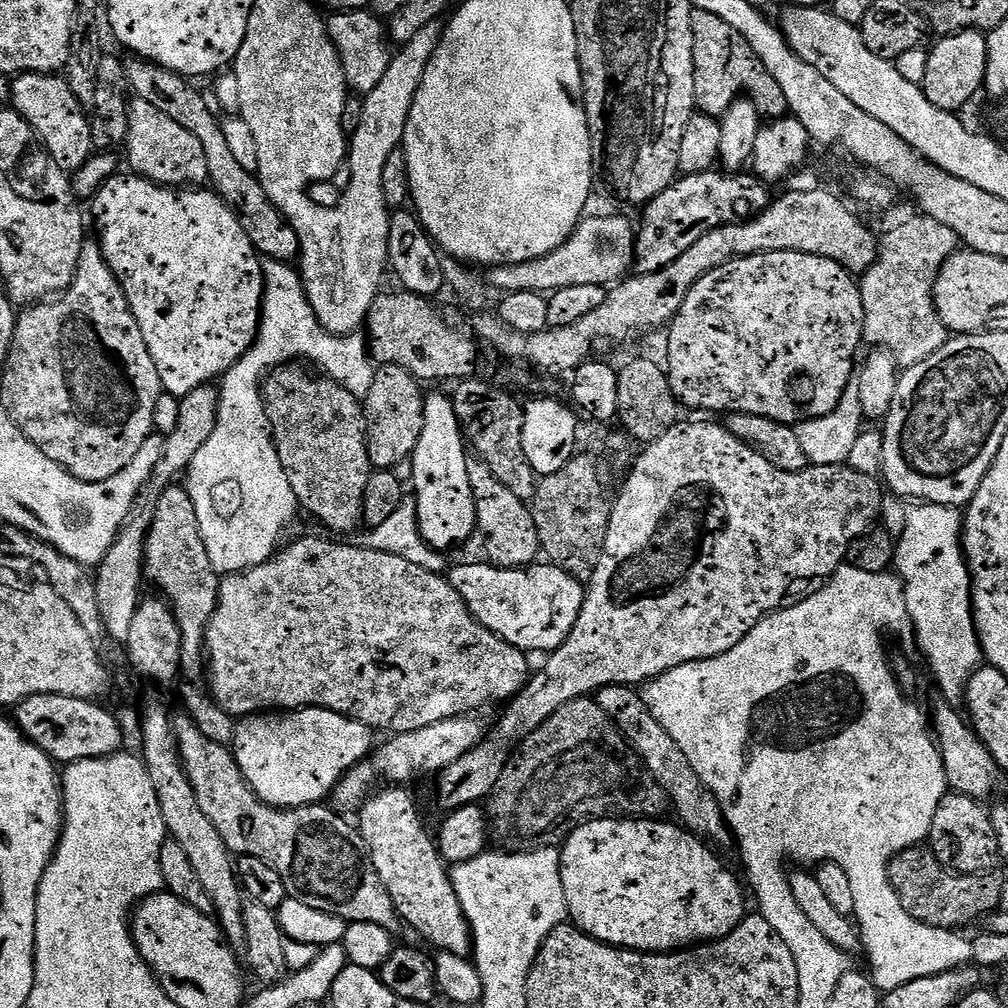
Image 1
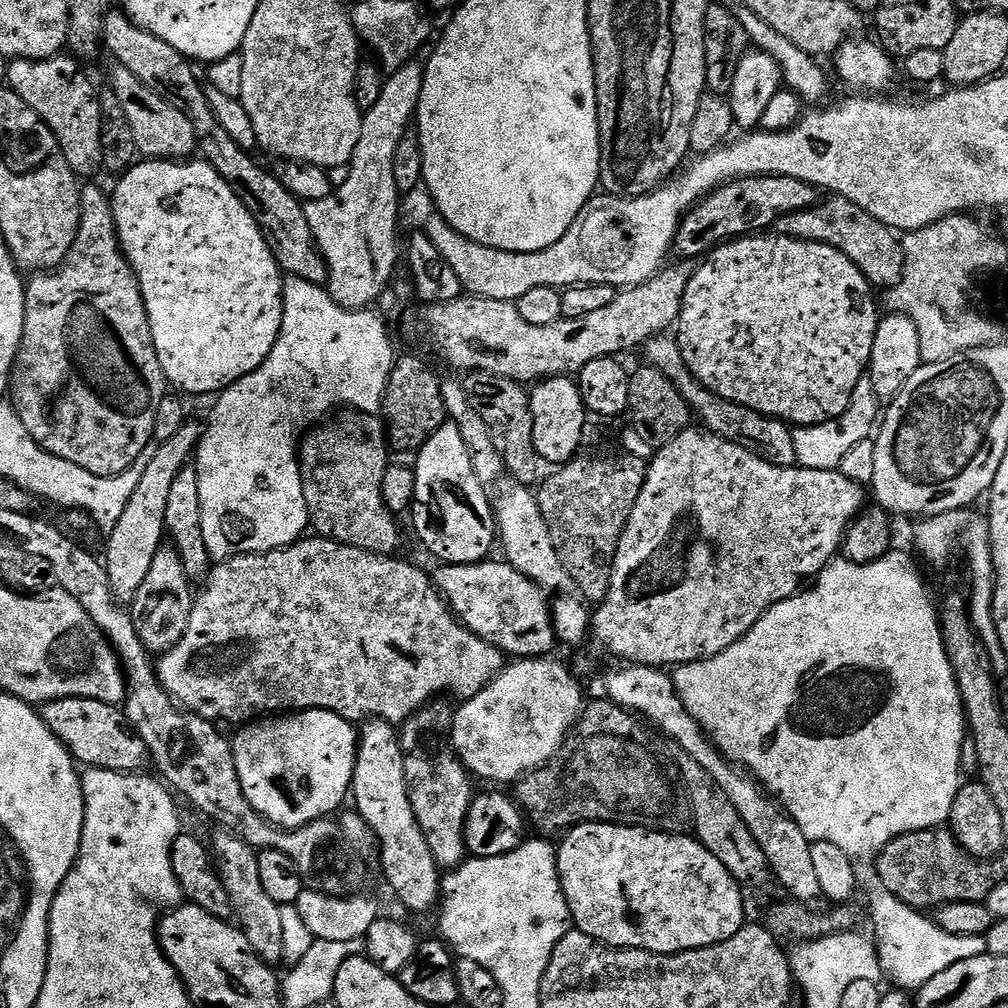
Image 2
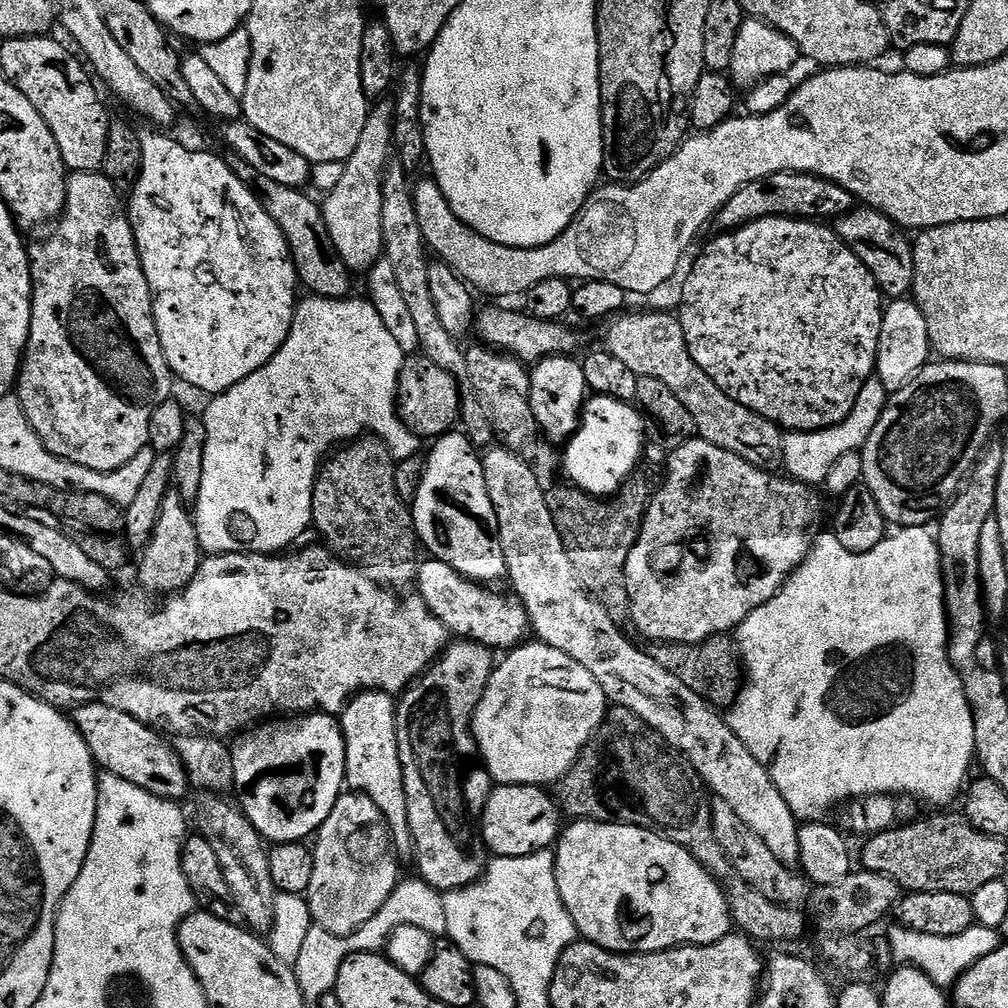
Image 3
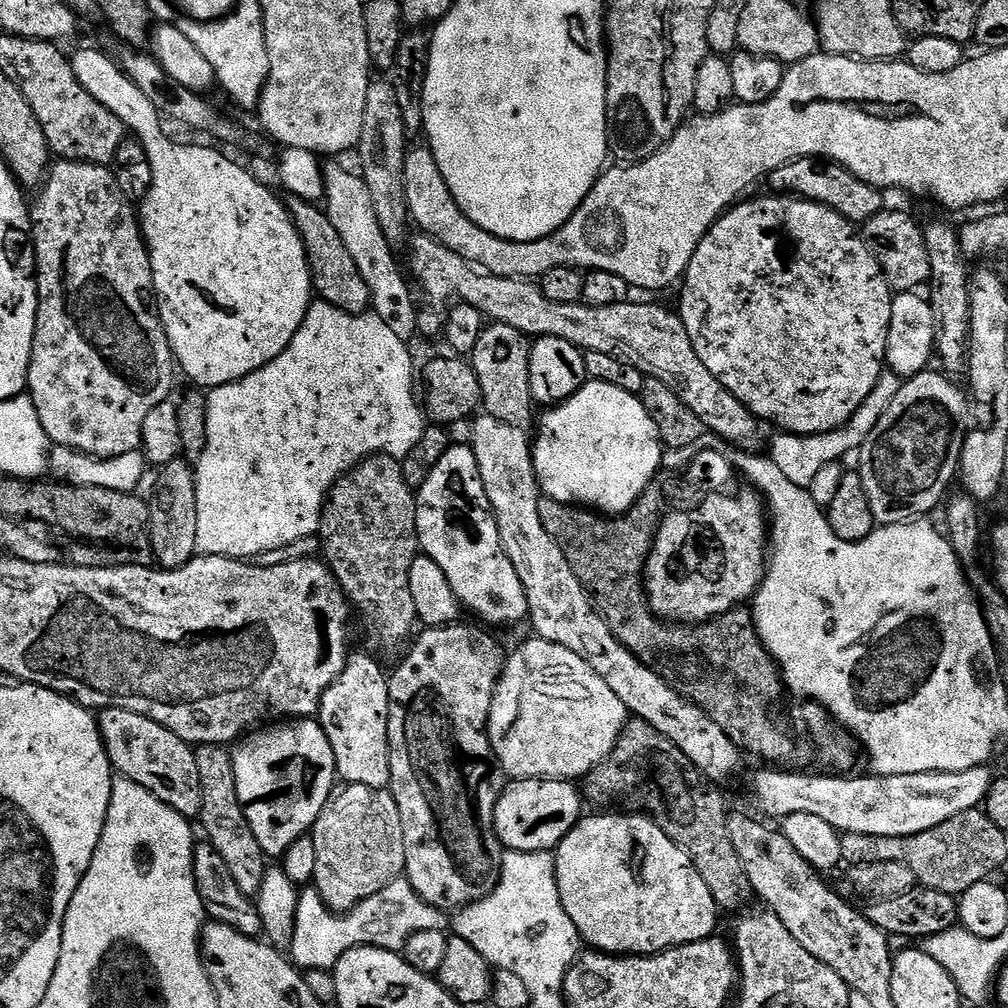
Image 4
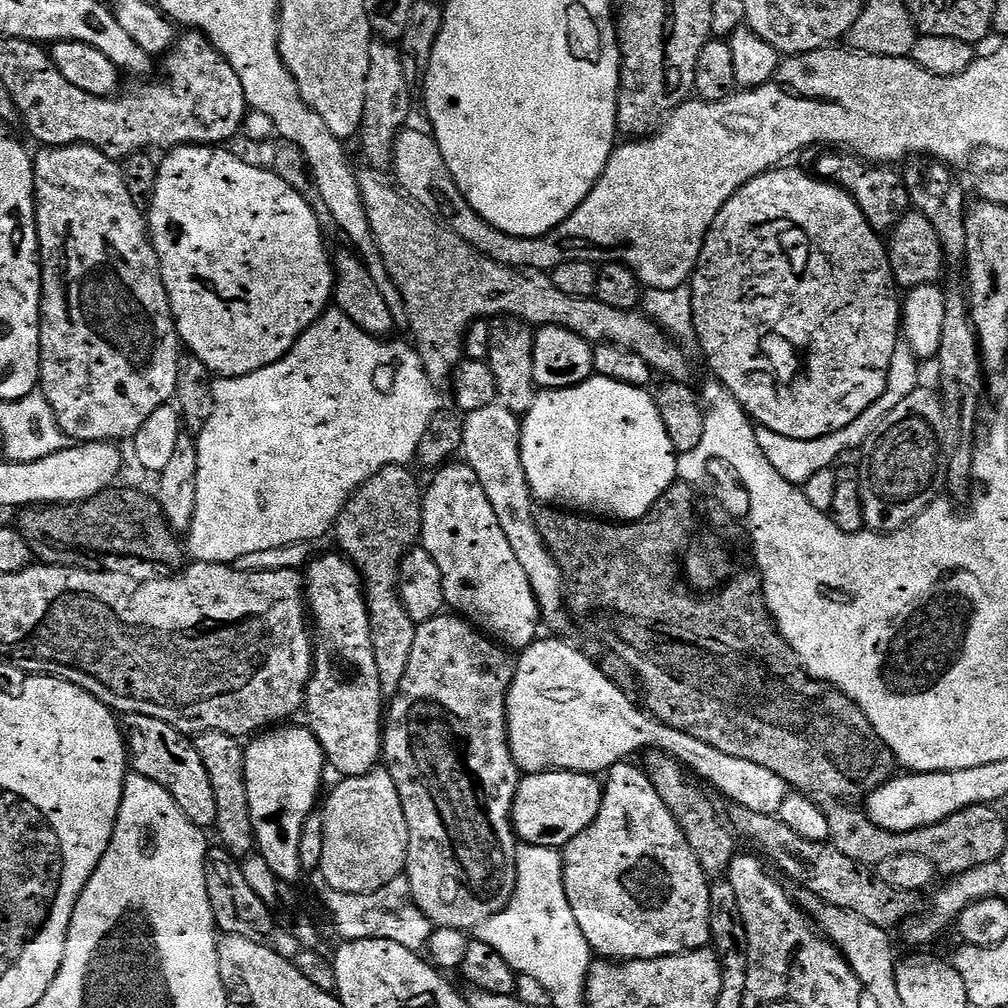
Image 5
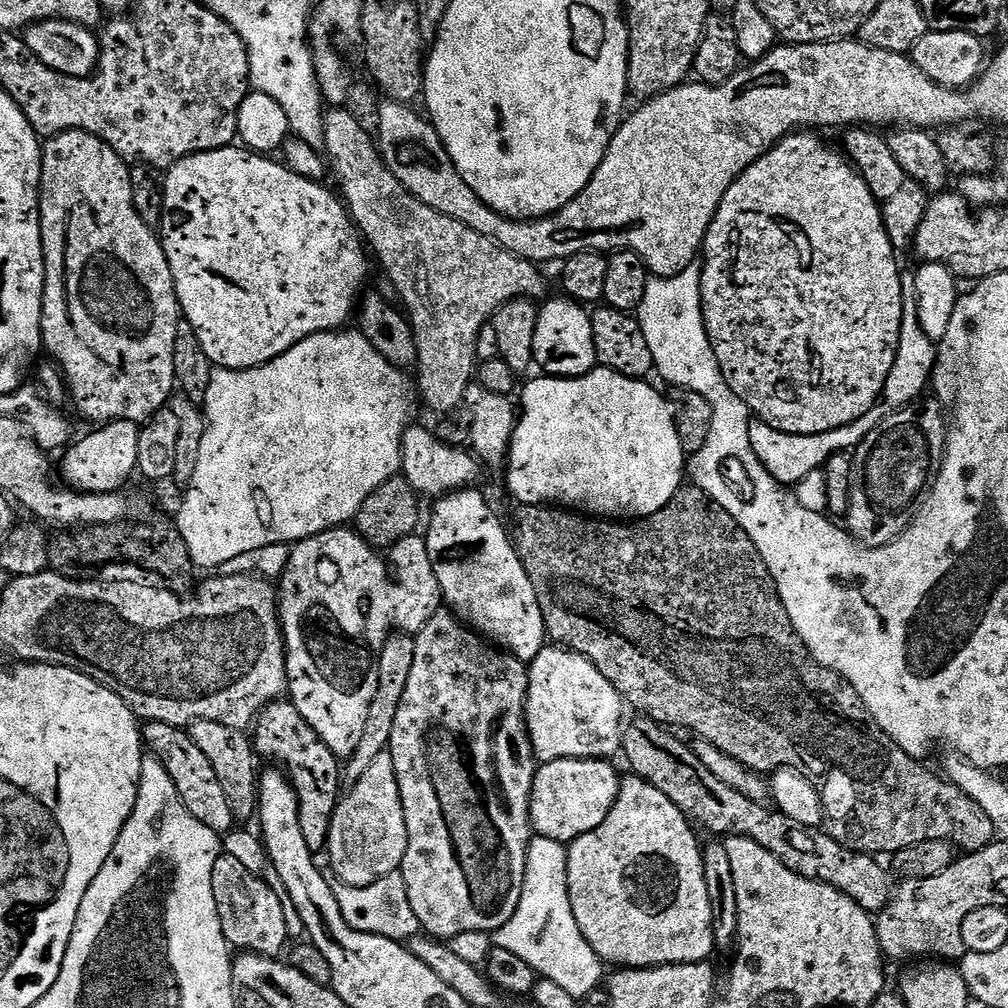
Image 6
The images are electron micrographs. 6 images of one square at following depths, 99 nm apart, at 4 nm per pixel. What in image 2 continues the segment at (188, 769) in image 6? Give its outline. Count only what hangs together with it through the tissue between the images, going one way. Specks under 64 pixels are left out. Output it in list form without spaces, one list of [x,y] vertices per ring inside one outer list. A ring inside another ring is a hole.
[[[62,698],[51,700],[39,705],[38,713],[44,725],[64,743],[68,753],[72,755],[77,765],[88,768],[101,768],[102,770],[114,770],[115,772],[139,773],[144,763],[149,763],[150,749],[141,737],[132,731],[125,713],[119,707],[108,704],[107,699],[95,700],[94,698]]]

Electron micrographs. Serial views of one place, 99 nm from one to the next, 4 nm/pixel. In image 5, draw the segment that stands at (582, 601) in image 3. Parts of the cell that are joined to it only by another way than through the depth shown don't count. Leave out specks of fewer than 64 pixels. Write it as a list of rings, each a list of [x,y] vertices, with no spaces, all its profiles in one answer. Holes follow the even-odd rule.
[[[497,402],[490,406],[482,406],[482,410],[474,410],[463,417],[464,447],[463,459],[478,474],[478,482],[482,482],[482,490],[486,490],[486,498],[490,498],[490,506],[494,506],[494,514],[498,518],[498,526],[502,526],[502,534],[506,534],[506,542],[510,542],[510,550],[514,550],[522,570],[526,570],[526,578],[530,578],[530,586],[536,595],[540,614],[545,625],[553,628],[553,633],[560,634],[570,621],[566,611],[566,585],[564,572],[560,564],[552,556],[546,546],[542,534],[536,525],[534,497],[526,470],[522,466],[520,453],[520,433],[522,420],[503,404]]]

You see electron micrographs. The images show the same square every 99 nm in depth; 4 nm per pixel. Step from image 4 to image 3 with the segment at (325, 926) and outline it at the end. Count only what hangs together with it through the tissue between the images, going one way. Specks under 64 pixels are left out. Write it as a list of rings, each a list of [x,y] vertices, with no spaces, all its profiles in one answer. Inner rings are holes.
[[[419,878],[401,879],[390,894],[390,898],[386,898],[386,902],[382,902],[378,914],[374,914],[356,932],[352,932],[348,936],[339,936],[312,926],[306,934],[306,940],[294,965],[296,981],[305,1000],[318,1002],[324,996],[329,995],[335,989],[340,967],[344,965],[346,958],[352,953],[383,953],[388,947],[390,934],[398,926],[418,926],[418,930],[426,930],[426,934],[430,934],[433,938],[447,937],[446,906],[441,892],[437,888],[431,888],[425,880]]]

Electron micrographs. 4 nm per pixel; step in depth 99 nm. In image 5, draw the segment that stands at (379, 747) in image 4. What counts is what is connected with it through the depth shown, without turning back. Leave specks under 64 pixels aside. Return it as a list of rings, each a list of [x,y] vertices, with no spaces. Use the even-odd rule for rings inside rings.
[[[335,554],[336,556],[320,556],[308,568],[308,576],[306,572],[306,607],[310,613],[311,619],[314,621],[314,667],[312,669],[312,677],[308,683],[308,695],[306,697],[306,713],[308,712],[307,723],[310,725],[313,734],[318,738],[318,742],[322,746],[327,763],[336,772],[341,772],[341,777],[349,776],[365,776],[368,772],[377,771],[378,765],[382,760],[384,751],[384,729],[382,721],[386,716],[386,697],[382,686],[380,685],[380,675],[378,674],[378,662],[374,662],[374,646],[372,645],[372,627],[370,626],[370,618],[368,617],[368,601],[366,599],[366,585],[360,578],[360,571],[352,565],[351,560],[343,554]]]

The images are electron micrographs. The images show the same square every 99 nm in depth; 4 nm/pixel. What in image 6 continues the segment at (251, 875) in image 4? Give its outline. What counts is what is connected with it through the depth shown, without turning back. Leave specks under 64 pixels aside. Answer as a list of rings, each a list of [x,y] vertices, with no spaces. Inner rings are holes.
[[[196,720],[187,729],[188,736],[210,758],[210,766],[214,766],[214,775],[218,777],[218,783],[226,793],[226,802],[230,805],[230,814],[233,821],[248,820],[257,815],[258,797],[260,795],[260,772],[256,763],[258,757],[251,739],[248,740],[243,731],[230,726],[222,726],[222,722],[206,722]]]

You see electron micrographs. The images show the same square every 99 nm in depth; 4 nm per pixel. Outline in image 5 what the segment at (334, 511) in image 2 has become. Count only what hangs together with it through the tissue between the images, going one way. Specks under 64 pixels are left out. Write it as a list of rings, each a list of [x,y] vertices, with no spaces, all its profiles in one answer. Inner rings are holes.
[[[402,464],[378,470],[378,474],[370,477],[346,502],[334,529],[334,537],[340,543],[339,551],[360,571],[360,578],[366,585],[374,662],[378,662],[380,685],[388,698],[400,693],[406,666],[410,666],[417,625],[400,599],[399,589],[400,563],[417,547],[424,517],[422,484],[420,488],[412,470]]]

